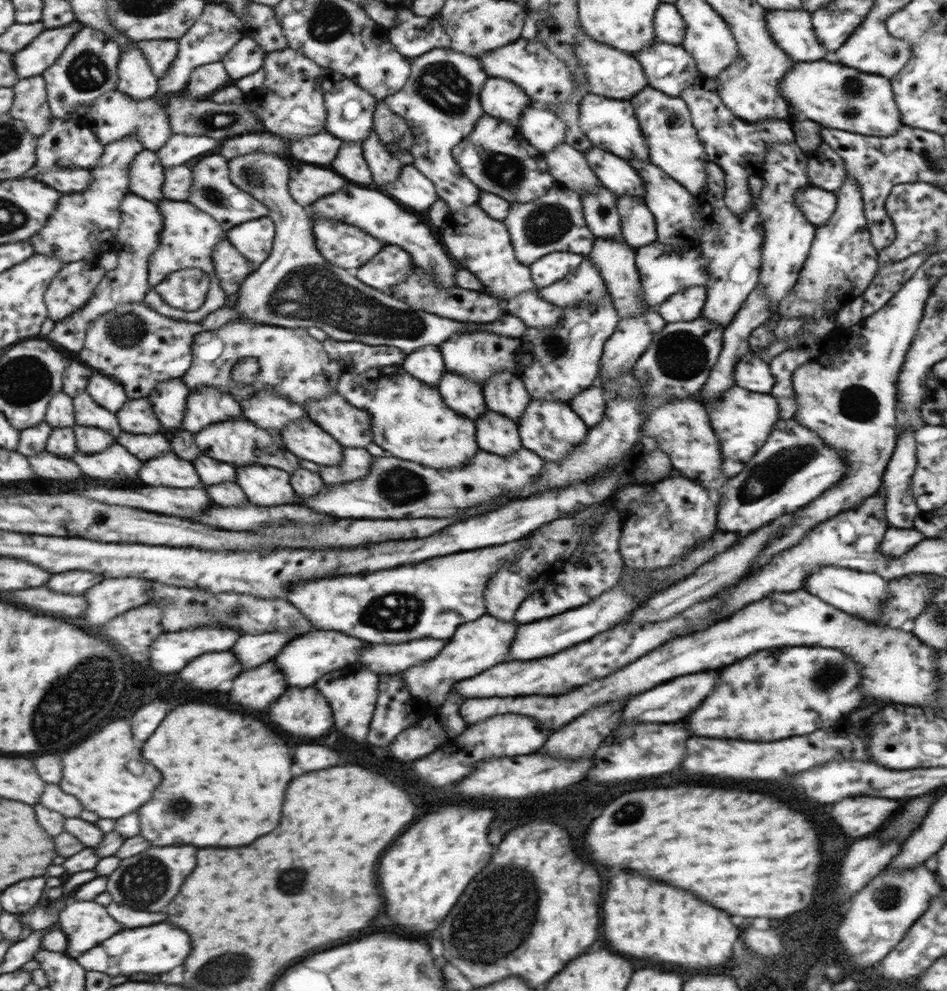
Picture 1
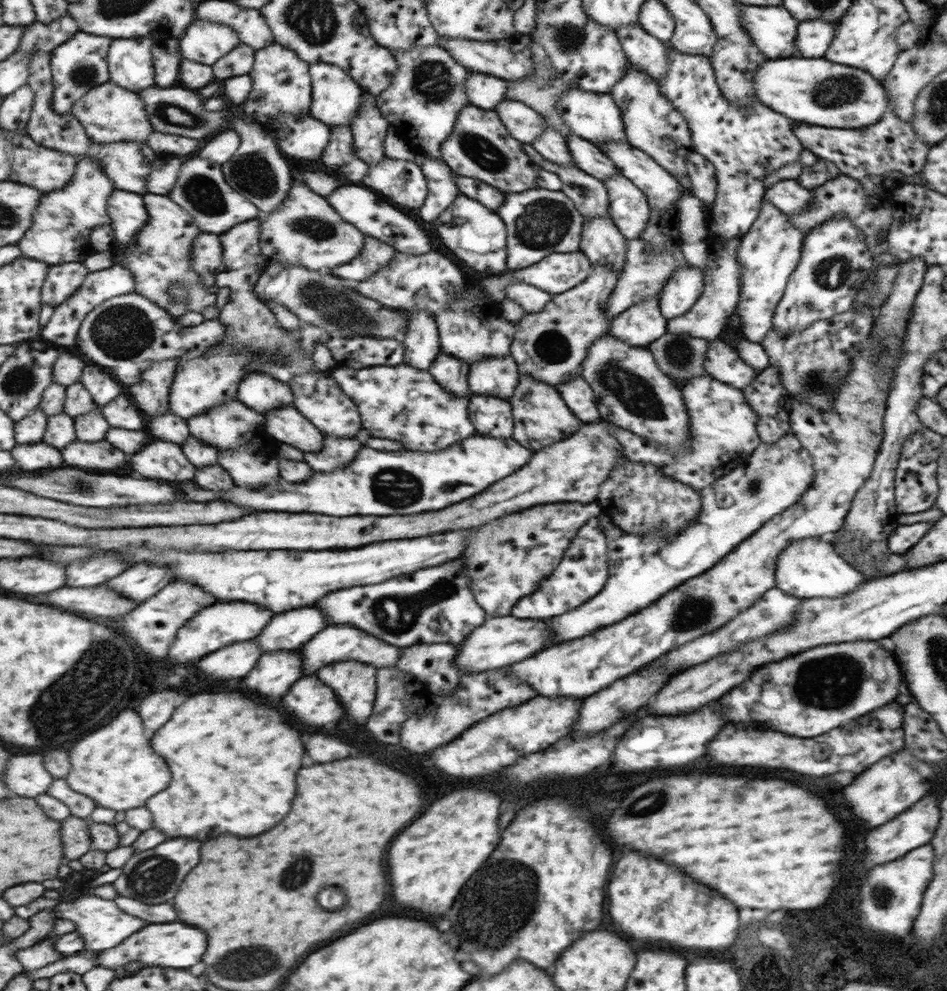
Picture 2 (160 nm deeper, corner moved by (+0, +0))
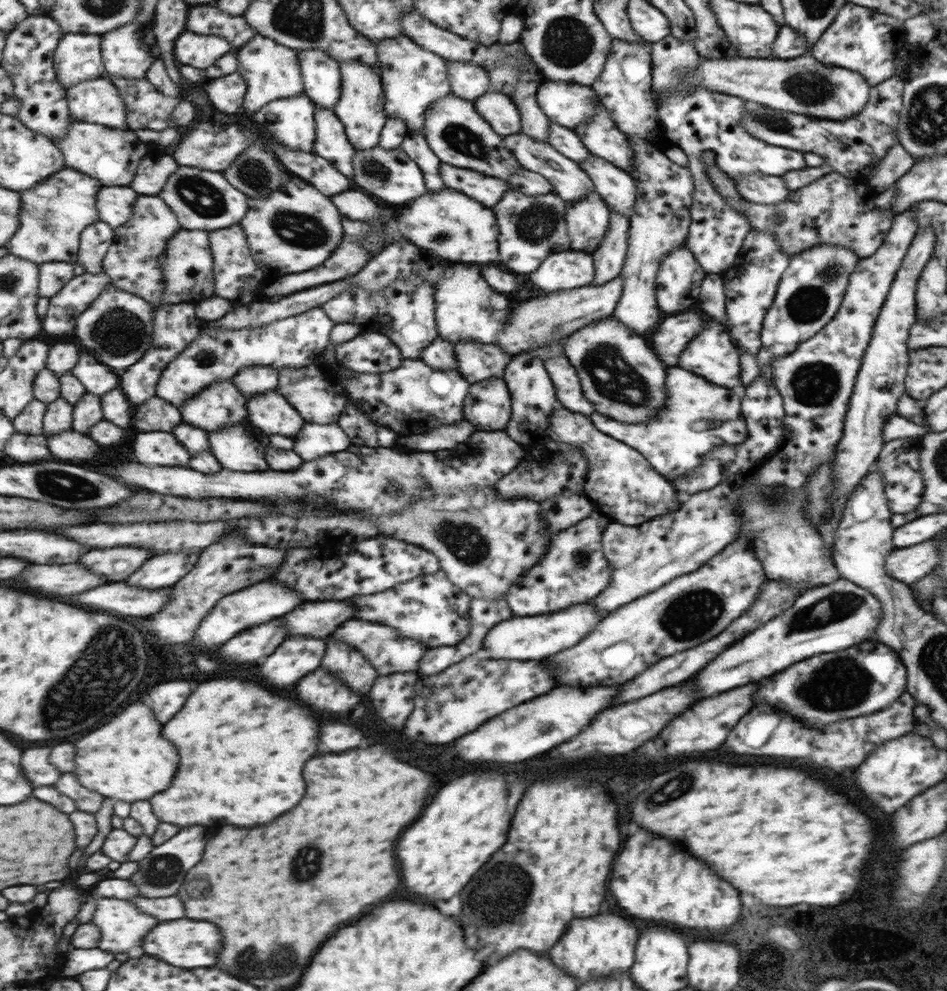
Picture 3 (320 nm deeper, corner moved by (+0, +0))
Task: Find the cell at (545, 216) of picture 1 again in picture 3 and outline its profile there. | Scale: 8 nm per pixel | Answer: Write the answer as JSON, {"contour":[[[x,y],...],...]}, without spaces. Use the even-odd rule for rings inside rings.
{"contour":[[[508,188],[490,210],[496,214],[497,227],[501,230],[497,240],[499,262],[517,276],[523,272],[533,272],[549,255],[570,249],[565,219],[567,204],[553,192],[529,196]]]}

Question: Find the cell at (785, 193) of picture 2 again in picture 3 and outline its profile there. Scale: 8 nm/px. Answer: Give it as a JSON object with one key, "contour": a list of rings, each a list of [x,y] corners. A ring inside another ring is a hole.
{"contour":[[[753,173],[739,178],[734,184],[736,191],[747,203],[767,205],[779,204],[787,196],[788,188],[780,176]]]}

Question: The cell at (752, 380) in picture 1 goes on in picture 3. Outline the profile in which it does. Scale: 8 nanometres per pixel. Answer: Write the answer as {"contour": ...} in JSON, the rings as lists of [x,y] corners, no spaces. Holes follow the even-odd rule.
{"contour":[[[703,314],[703,317],[705,317],[704,328],[685,345],[685,350],[680,354],[676,366],[692,371],[693,374],[700,375],[701,378],[708,379],[709,382],[715,383],[717,386],[738,390],[740,389],[739,352],[725,330],[725,326],[707,314]]]}

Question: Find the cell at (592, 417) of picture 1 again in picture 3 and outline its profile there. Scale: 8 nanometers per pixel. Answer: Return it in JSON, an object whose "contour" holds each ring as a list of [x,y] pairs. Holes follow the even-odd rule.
{"contour":[[[552,356],[546,358],[542,365],[561,407],[585,416],[594,411],[592,404],[583,396],[578,376],[567,357]]]}

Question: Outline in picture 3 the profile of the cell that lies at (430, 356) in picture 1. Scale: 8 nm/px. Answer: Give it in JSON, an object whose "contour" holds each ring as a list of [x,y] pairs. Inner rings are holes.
{"contour":[[[411,273],[407,278],[394,280],[385,290],[368,291],[365,287],[357,285],[352,289],[345,289],[335,298],[322,304],[324,311],[336,323],[358,324],[363,332],[380,332],[389,335],[389,338],[400,350],[403,359],[419,359],[419,352],[429,346],[429,342],[439,334],[435,321],[435,290],[424,279],[424,275]]]}

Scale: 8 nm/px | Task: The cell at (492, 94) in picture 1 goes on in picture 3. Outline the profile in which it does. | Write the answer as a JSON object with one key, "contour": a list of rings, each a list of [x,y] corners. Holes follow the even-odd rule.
{"contour":[[[445,60],[448,64],[448,79],[450,80],[452,94],[473,102],[481,94],[487,94],[492,90],[492,80],[484,68],[475,66],[473,61]]]}

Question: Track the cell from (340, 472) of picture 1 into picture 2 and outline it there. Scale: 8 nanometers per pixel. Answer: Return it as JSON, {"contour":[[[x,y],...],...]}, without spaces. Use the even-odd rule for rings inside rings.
{"contour":[[[324,435],[325,446],[320,452],[304,453],[313,470],[333,472],[335,468],[351,465],[364,447],[363,439]]]}

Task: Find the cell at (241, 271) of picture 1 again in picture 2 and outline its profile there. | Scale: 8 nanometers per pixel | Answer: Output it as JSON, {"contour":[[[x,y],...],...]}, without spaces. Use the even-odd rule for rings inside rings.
{"contour":[[[205,232],[200,234],[195,242],[192,264],[200,277],[204,278],[207,290],[214,291],[216,289],[216,276],[226,269],[220,235]]]}

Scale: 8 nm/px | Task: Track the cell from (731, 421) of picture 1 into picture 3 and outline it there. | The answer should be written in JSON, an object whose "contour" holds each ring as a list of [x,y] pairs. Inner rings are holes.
{"contour":[[[675,366],[667,368],[665,393],[667,393],[667,400],[665,400],[664,408],[651,421],[643,424],[625,424],[595,411],[590,412],[588,417],[595,424],[597,430],[625,443],[627,446],[633,447],[633,450],[639,450],[644,458],[669,481],[675,477],[680,477],[683,473],[688,476],[693,469],[699,468],[703,458],[709,452],[713,452],[713,448],[721,445],[738,446],[747,440],[748,431],[743,412],[740,410],[741,394],[738,390],[717,386],[715,383],[709,382],[708,379],[693,374],[692,371]]]}

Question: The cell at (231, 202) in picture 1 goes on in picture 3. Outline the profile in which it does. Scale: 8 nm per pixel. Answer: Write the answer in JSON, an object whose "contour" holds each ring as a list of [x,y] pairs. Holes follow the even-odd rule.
{"contour":[[[181,166],[169,177],[165,194],[159,194],[173,208],[181,226],[187,230],[204,230],[212,233],[240,224],[249,213],[248,195],[228,181],[224,173]]]}

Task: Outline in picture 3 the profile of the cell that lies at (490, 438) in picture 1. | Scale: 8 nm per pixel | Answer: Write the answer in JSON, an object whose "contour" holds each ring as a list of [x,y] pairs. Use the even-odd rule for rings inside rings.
{"contour":[[[489,377],[476,382],[468,389],[463,404],[463,420],[469,421],[479,431],[505,430],[511,418],[511,392],[503,378]]]}

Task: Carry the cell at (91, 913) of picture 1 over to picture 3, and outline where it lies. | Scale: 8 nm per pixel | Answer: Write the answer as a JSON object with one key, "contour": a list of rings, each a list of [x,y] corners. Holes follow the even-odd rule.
{"contour":[[[101,898],[97,906],[93,922],[103,932],[99,948],[115,954],[129,954],[133,948],[141,948],[143,938],[159,924],[155,916],[139,912],[129,900]]]}

